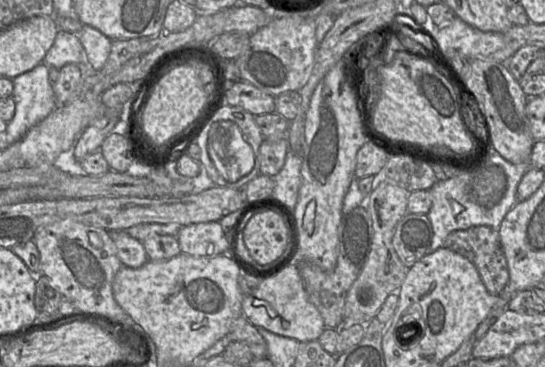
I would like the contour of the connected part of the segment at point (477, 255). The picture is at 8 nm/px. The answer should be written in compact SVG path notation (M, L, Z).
M476 226L453 231L445 239L443 247L464 256L474 264L490 294L504 293L509 272L498 229Z

